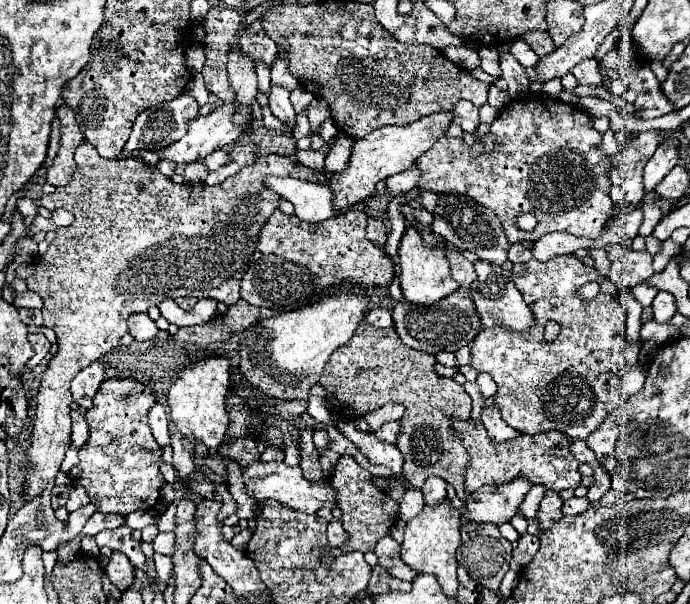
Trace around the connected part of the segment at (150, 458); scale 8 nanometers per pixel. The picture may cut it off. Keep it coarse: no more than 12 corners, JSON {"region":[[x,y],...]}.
{"region":[[106,379],[70,477],[102,513],[160,499],[152,389]]}

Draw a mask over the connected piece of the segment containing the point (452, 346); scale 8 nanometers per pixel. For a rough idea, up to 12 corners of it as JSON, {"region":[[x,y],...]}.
{"region":[[422,223],[460,287],[436,305],[400,301],[394,327],[412,349],[456,351],[480,331],[470,299],[473,263]]}

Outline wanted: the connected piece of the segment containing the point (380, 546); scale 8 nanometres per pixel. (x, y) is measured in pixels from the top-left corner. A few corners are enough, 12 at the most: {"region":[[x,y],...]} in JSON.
{"region":[[382,537],[374,549],[394,577],[412,581],[416,571],[400,561],[400,545]]}

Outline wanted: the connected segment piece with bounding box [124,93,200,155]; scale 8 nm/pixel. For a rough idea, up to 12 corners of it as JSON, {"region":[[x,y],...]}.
{"region":[[182,93],[140,113],[124,155],[184,137],[200,105]]}

